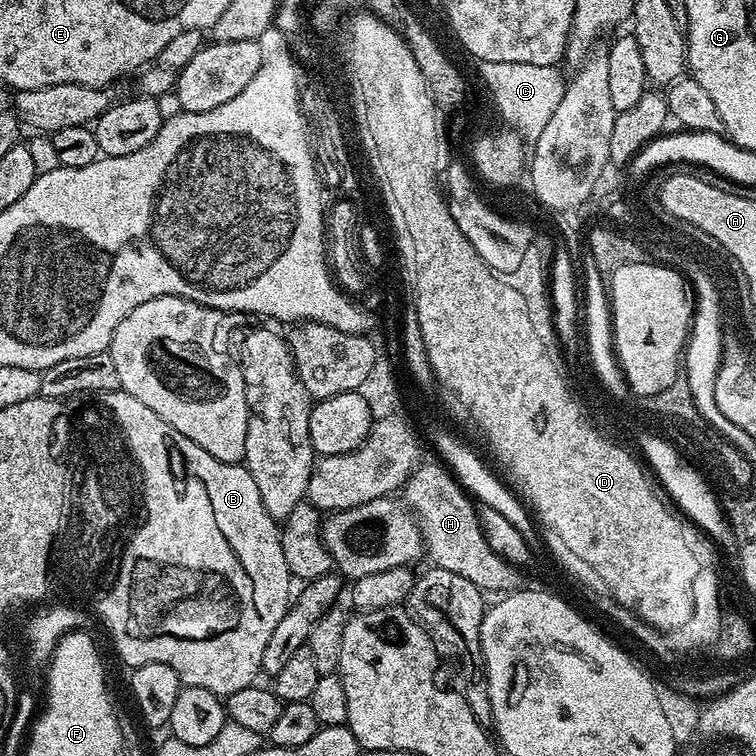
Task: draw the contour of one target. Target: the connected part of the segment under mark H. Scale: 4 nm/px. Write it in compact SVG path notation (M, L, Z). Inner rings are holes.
M436 462L433 463L421 463L412 473L412 477L404 483L402 489L403 503L414 513L416 522L420 526L420 532L424 535L424 550L427 559L432 559L437 564L433 565L440 572L449 572L454 578L474 582L474 586L478 586L485 593L507 594L517 591L521 587L521 569L508 560L504 560L491 549L490 543L484 537L483 528L477 516L477 505L473 503L468 493L458 485L457 480L446 467Z

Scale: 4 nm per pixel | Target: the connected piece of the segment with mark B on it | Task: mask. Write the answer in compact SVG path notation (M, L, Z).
M123 390L91 392L85 396L66 396L63 400L57 400L56 416L52 416L52 424L48 424L48 440L64 440L62 452L56 458L56 462L60 462L62 472L64 472L64 483L63 503L60 504L60 515L56 521L56 531L52 533L52 539L49 540L48 552L45 552L44 591L40 594L40 601L63 602L65 605L79 606L81 609L87 610L97 617L100 615L104 619L105 626L108 627L109 634L112 635L112 644L116 647L116 652L120 655L121 662L128 664L127 667L129 669L140 668L150 662L162 662L166 666L170 666L174 670L174 674L178 674L181 685L190 688L205 688L221 698L226 698L230 694L234 694L234 690L253 687L255 680L252 679L255 676L259 677L261 675L262 653L266 651L266 642L270 638L270 634L274 634L274 626L278 626L278 622L282 622L282 618L288 612L288 605L290 603L288 580L290 581L290 573L286 566L286 558L282 554L280 528L277 521L272 520L266 514L266 506L262 506L262 494L258 494L258 486L254 486L254 478L249 474L243 463L227 464L210 454L206 454L206 450L202 450L202 446L190 442L190 438L186 438L186 434L178 434L178 430L174 430L174 426L162 422L162 418L158 418L158 414L154 414L154 410L150 410L150 406L142 406L142 402L138 402L138 398L134 398L129 392Z

